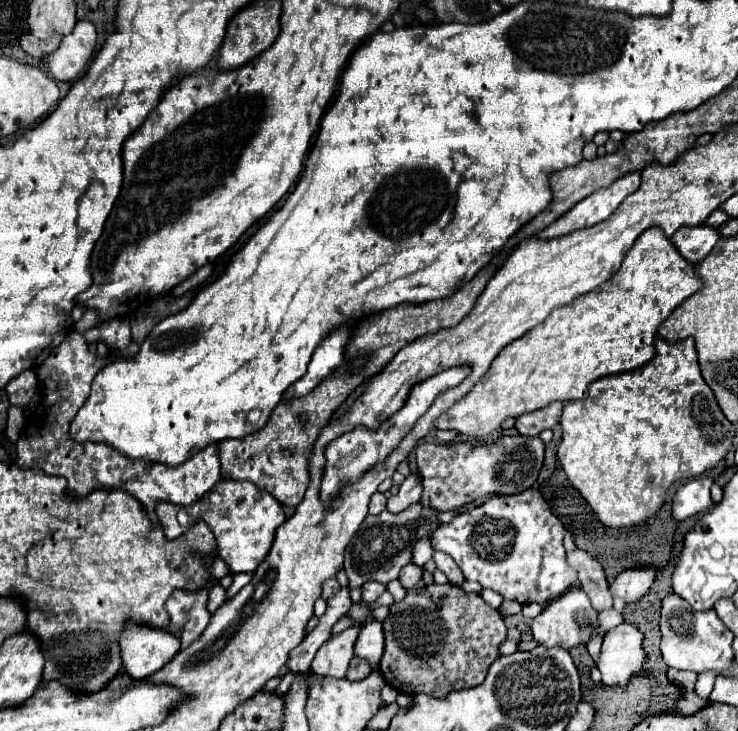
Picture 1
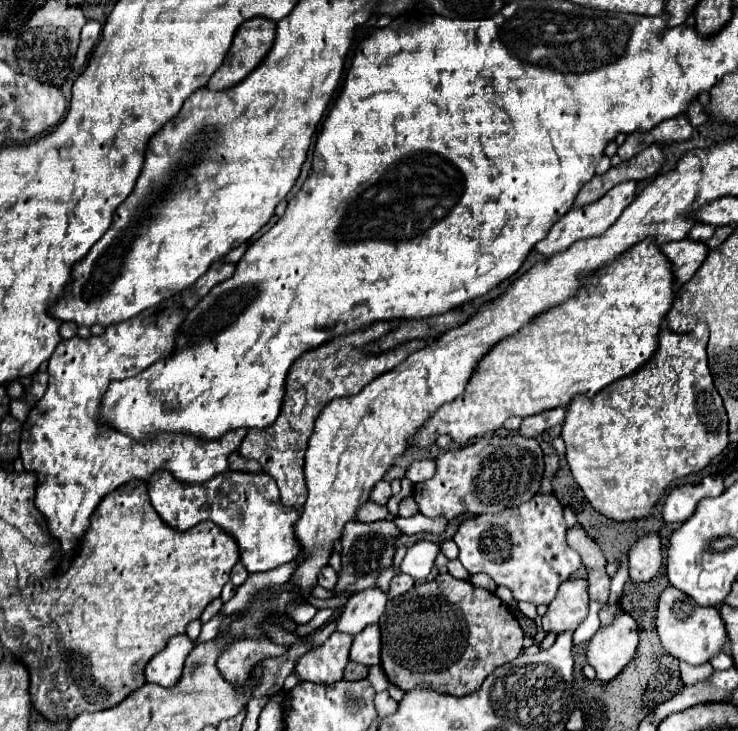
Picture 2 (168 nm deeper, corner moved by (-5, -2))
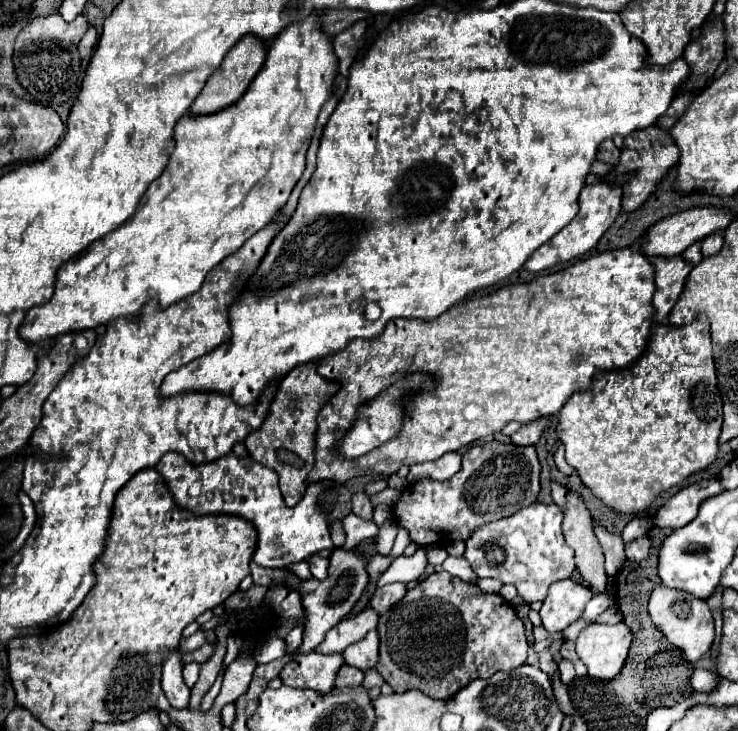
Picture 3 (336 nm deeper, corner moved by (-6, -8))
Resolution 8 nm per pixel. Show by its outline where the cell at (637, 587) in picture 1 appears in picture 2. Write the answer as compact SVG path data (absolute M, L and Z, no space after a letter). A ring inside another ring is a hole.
M645 534L629 550L629 576L635 582L649 582L661 568L661 544L657 534Z

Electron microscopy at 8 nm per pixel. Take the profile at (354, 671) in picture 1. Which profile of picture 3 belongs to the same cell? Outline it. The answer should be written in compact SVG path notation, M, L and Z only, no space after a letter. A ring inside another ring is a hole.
M344 664L336 676L336 686L342 688L342 686L362 686L362 680L364 680L364 672L354 668L354 666L348 666Z

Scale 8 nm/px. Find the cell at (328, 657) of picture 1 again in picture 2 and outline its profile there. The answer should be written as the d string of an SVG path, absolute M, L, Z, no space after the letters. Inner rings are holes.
M333 632L321 646L311 648L295 664L299 680L313 684L335 684L343 678L343 668L349 662L353 636Z

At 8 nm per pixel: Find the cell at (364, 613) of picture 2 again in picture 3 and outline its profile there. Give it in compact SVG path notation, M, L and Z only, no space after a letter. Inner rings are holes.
M368 606L362 612L358 612L356 616L346 618L340 624L336 624L326 634L324 642L318 646L318 652L322 652L322 654L344 652L344 648L348 648L350 644L366 638L366 634L370 630L374 630L376 624L378 624L378 614L376 614L376 610L372 610L372 606Z

